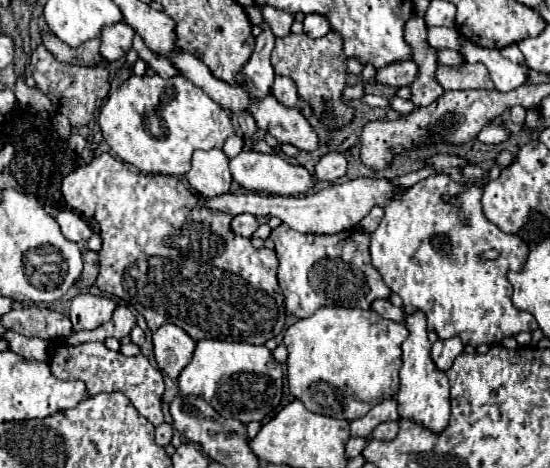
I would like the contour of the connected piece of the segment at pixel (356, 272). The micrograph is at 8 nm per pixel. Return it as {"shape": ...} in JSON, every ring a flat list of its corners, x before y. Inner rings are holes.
{"shape":[[285,224,271,230,279,258,279,286,285,296,285,308,297,318,307,318,321,306,345,306,369,310,373,300,389,298,391,288,383,282,369,258,369,232,343,230,331,236,301,234]]}

